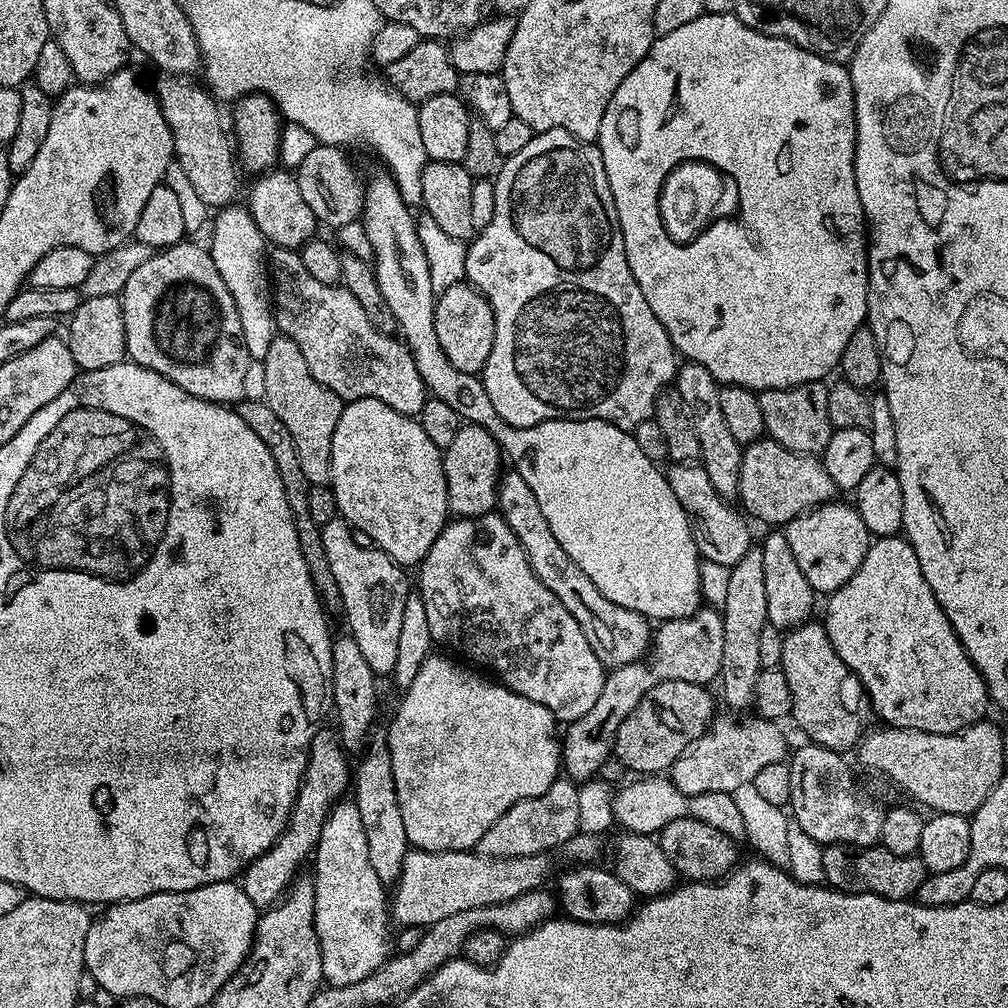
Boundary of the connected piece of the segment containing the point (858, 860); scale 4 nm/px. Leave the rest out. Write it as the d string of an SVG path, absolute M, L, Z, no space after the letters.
M825 844L823 851L824 879L827 887L837 892L869 892L882 900L906 900L915 897L918 886L930 874L919 855L890 854L890 850L879 846L853 848L850 844Z

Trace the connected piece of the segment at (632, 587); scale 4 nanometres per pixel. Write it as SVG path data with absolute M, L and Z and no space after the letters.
M381 174L367 181L362 223L366 238L370 238L378 290L382 290L382 298L386 298L386 306L396 320L399 335L411 350L418 374L422 374L429 393L446 402L450 409L457 412L461 421L481 424L489 434L495 436L507 459L508 456L512 459L511 467L522 474L526 486L530 486L534 498L538 498L542 518L546 518L546 526L550 526L554 538L558 538L558 546L570 554L577 566L586 570L586 578L590 578L590 582L594 582L594 586L598 586L598 590L602 590L610 602L626 606L626 610L634 610L652 622L693 616L702 604L698 578L702 557L696 550L686 510L682 510L682 502L674 498L674 490L670 490L670 482L661 465L642 454L641 447L629 429L619 428L610 422L547 420L529 428L512 428L505 420L498 418L498 414L488 406L483 379L471 372L458 370L458 366L454 366L440 348L438 334L434 330L438 296L431 286L430 266L427 265L422 242L416 233L413 209L402 202L402 194L398 194L398 186L391 176Z

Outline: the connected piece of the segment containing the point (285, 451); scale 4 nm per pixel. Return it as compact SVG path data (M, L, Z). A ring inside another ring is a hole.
M245 398L235 405L234 411L266 442L266 450L270 450L270 458L274 458L274 466L278 466L278 478L282 478L282 490L286 490L286 502L292 511L294 526L298 530L298 546L302 546L302 558L306 558L306 570L310 570L310 578L314 582L320 602L329 613L343 613L344 603L338 590L338 582L334 582L334 570L330 570L330 562L326 559L326 546L322 546L321 525L310 518L310 498L308 497L309 483L306 474L302 474L302 466L298 463L298 450L294 450L294 438L290 438L290 430L286 430L282 418L270 410L263 399Z

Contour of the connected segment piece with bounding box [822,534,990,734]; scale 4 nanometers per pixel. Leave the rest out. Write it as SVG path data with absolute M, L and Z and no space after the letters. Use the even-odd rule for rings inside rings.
M903 535L882 536L873 539L868 546L862 566L838 591L827 597L828 613L822 623L838 658L860 680L868 693L872 711L885 725L894 728L913 728L919 732L950 734L960 732L966 726L977 724L989 715L988 688L974 662L966 654L950 618L938 602L934 590L918 566L918 554Z

